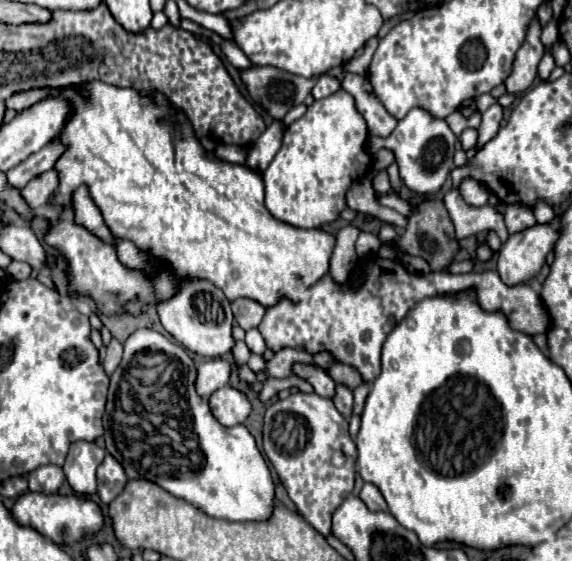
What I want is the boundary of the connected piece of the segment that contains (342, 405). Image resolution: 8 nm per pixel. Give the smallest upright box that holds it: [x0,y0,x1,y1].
[334,386,352,416]

